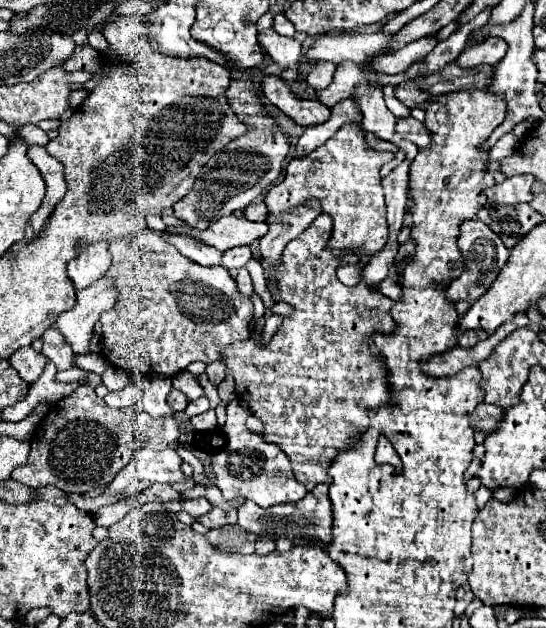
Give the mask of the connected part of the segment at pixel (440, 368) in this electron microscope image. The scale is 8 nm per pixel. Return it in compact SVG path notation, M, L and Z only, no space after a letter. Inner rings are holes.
M517 314L513 320L507 320L505 324L501 324L501 328L497 328L493 334L489 334L487 340L481 340L479 344L471 346L471 348L461 348L455 346L443 354L433 356L427 364L423 364L423 372L435 378L443 378L443 376L451 376L457 374L461 368L471 366L471 364L479 364L481 360L489 358L489 352L493 352L493 348L505 338L509 336L513 330L527 326L529 318L525 314Z

